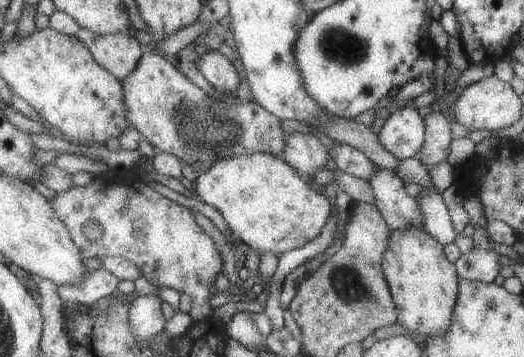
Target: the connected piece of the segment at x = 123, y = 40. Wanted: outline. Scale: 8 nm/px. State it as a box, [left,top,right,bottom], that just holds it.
[77,26,144,81]

